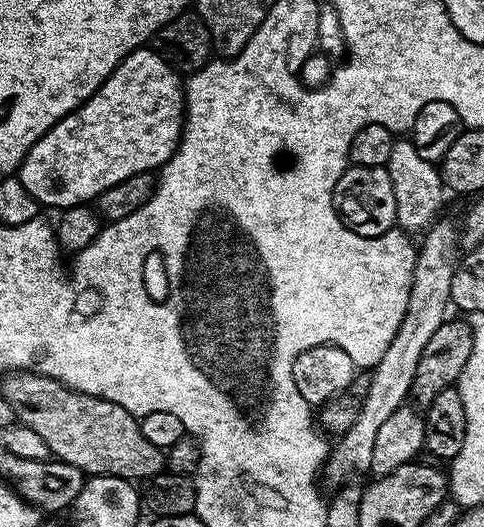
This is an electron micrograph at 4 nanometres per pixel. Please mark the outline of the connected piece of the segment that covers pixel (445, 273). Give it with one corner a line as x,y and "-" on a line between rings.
439,219
426,230
417,246
418,258
412,279
412,291
408,295
408,311
392,339
384,359
374,366
369,374
370,386
362,400
362,409
356,415
352,427
333,442
324,466
324,481
331,487
341,487
351,480
353,473
366,473
372,464
372,446
376,444
376,431
386,422
388,415
401,405
407,404
410,397
412,379
416,375
416,363
424,355
424,346
432,339
432,331
447,320
446,308
451,308
450,292
454,271
460,260
460,229
445,219

